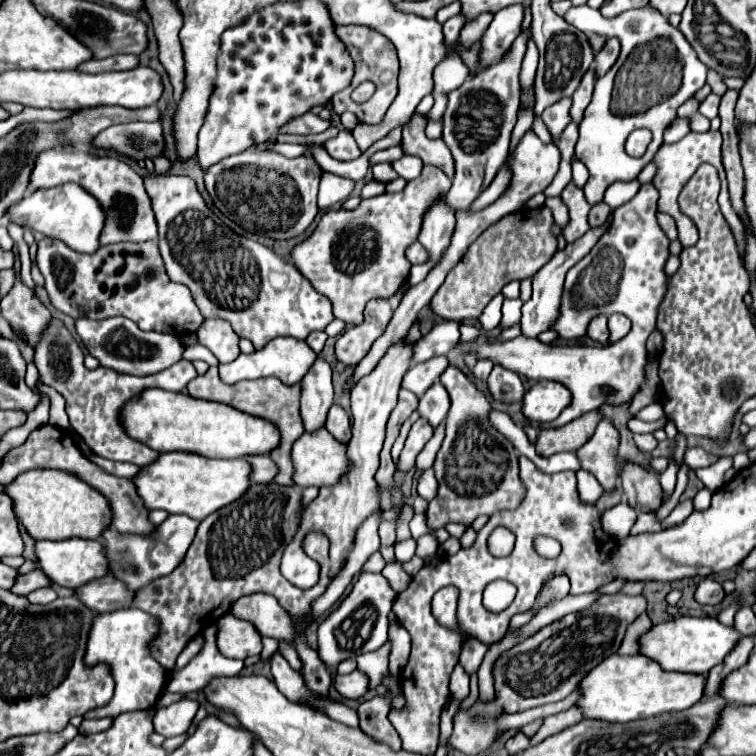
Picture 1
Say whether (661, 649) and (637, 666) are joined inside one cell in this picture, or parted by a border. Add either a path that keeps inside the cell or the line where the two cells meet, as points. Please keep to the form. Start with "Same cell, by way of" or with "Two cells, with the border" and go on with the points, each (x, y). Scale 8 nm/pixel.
Two cells, with the border (638, 654), (656, 661), (662, 669), (668, 671), (703, 675)

